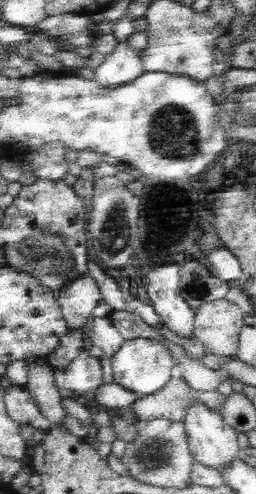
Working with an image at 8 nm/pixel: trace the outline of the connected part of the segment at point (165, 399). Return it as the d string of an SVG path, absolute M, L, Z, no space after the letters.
M171 378L155 394L137 399L131 410L138 420L169 419L177 422L185 418L187 408L200 400L209 408L219 410L227 396L215 391L203 392L194 389L183 379Z

